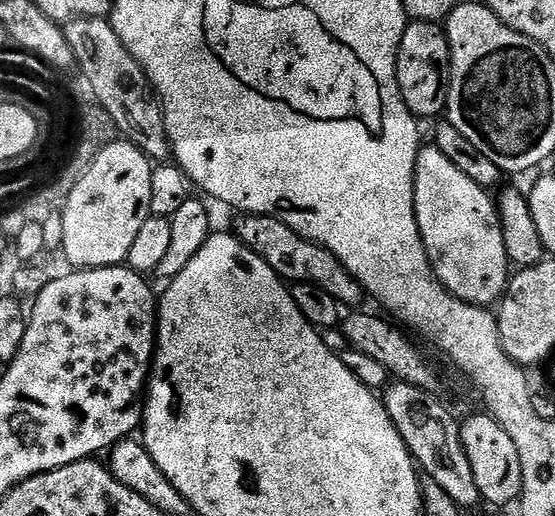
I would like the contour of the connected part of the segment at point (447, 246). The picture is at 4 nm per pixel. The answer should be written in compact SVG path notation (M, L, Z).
M434 146L420 147L417 154L415 217L425 254L443 287L466 304L494 305L509 283L505 234L496 201Z

